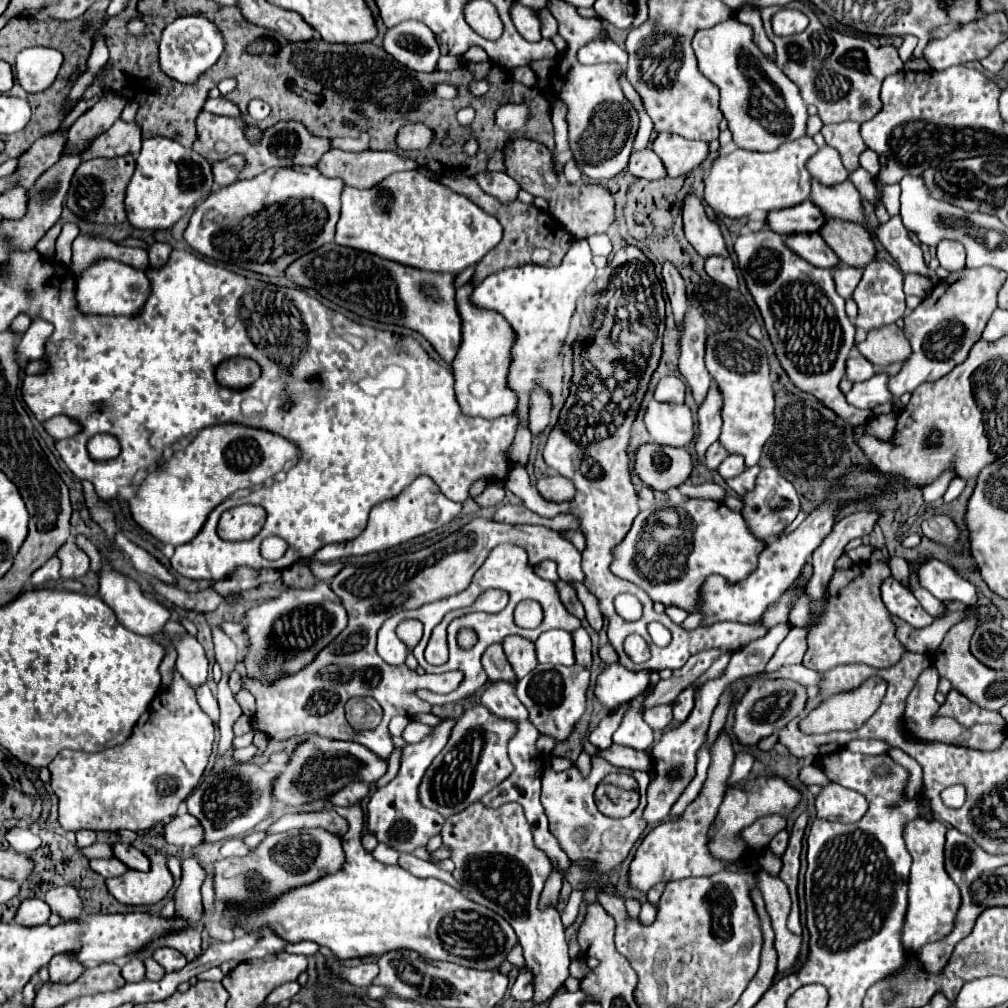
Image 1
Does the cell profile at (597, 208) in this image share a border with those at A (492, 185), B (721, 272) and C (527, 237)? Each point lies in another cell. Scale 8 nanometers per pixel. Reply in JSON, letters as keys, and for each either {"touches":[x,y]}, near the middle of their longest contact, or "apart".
{"A":{"touches":[514,179]},"B":"apart","C":{"touches":[561,224]}}

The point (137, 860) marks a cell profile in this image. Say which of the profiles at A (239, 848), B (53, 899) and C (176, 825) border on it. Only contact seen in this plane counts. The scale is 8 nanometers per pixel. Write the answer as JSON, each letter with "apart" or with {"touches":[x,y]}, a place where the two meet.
{"A":"apart","B":"apart","C":"apart"}

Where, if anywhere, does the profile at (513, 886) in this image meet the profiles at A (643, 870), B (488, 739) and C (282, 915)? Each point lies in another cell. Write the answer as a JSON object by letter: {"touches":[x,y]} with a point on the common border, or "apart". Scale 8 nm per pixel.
{"A":"apart","B":{"touches":[462,810]},"C":{"touches":[492,911]}}

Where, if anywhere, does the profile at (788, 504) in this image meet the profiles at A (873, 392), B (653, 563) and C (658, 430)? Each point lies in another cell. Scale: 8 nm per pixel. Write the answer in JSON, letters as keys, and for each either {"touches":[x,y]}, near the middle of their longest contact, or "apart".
{"A":"apart","B":{"touches":[750,529]},"C":"apart"}

